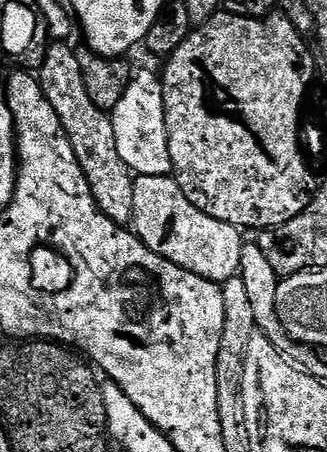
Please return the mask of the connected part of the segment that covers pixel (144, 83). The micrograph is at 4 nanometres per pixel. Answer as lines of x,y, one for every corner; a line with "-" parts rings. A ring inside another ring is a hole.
137,69
122,92
122,100
118,100
118,104
110,111
110,117
114,124
114,140
118,140
118,156
122,156
133,175
162,176
173,173
164,111
164,84
159,73
151,74
148,70

